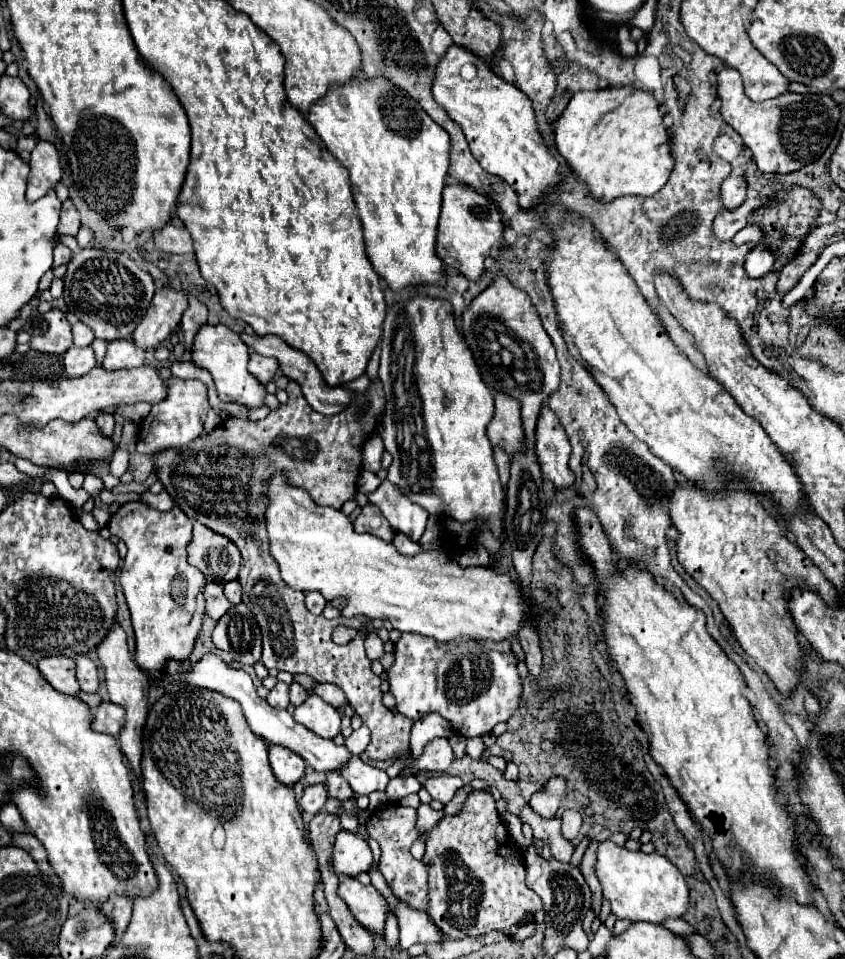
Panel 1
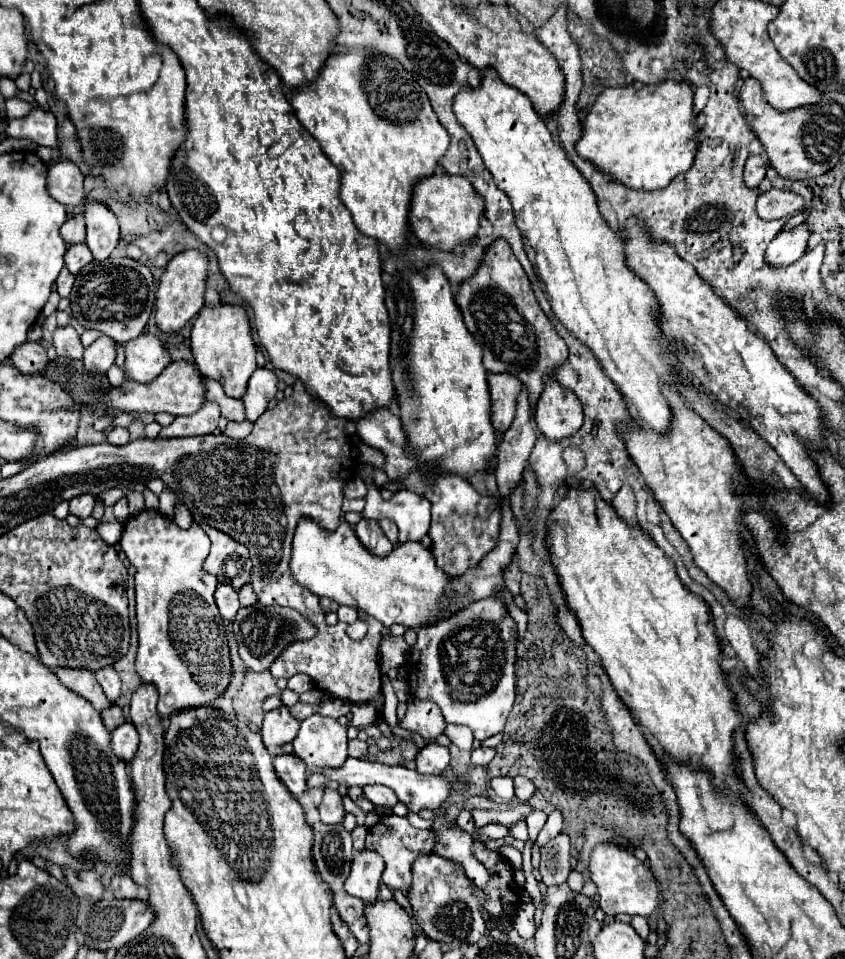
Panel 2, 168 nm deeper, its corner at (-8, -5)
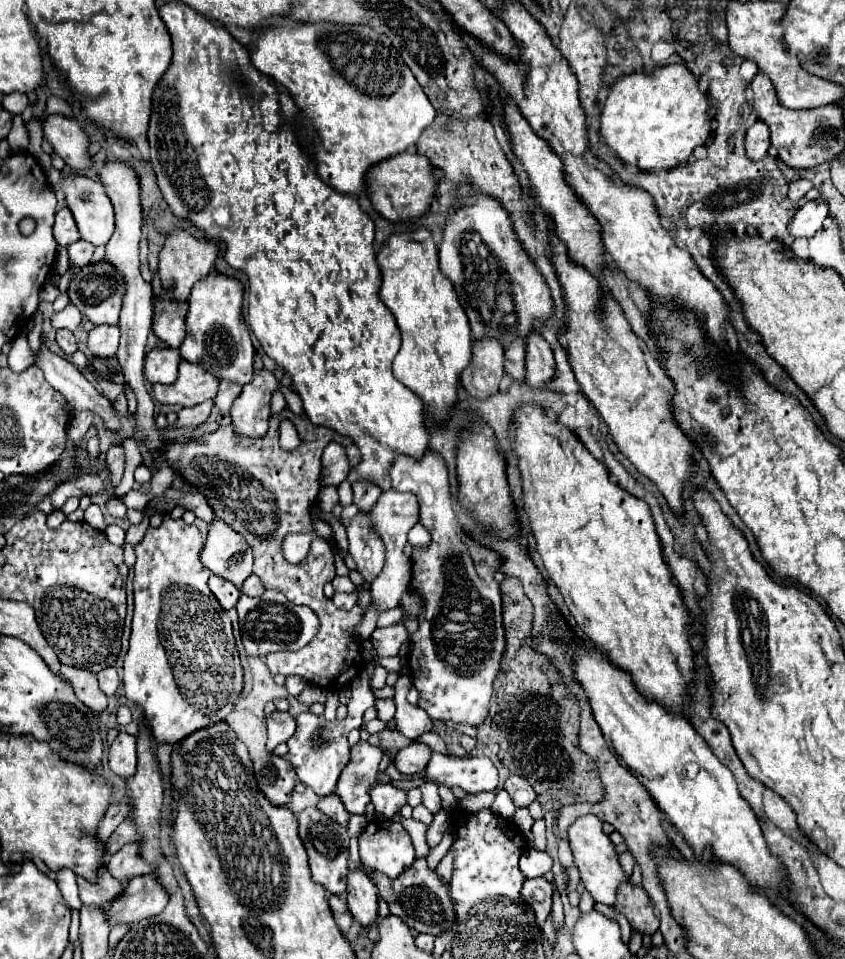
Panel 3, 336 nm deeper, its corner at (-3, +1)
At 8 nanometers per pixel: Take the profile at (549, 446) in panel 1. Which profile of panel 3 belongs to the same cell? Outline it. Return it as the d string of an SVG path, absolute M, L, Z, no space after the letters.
M531 330L527 336L527 350L525 350L525 370L527 382L531 386L547 386L555 374L555 360L547 340Z

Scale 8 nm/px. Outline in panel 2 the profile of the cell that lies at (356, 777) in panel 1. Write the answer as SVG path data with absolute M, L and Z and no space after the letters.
M364 786L364 796L376 804L376 806L384 806L384 808L392 808L398 800L396 800L396 794L392 792L392 788L388 786Z

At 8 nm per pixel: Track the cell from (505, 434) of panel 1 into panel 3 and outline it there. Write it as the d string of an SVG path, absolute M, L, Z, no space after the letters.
M487 338L487 342L473 340L471 362L461 374L463 388L479 400L487 398L491 394L497 394L503 372L501 342L495 342L495 338Z

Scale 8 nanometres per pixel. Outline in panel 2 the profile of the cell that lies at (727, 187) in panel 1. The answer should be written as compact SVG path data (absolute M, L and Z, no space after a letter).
M750 156L744 166L744 184L748 188L758 188L766 176L766 158Z

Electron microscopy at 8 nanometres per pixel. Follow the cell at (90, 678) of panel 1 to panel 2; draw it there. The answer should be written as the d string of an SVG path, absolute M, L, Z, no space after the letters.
M102 668L100 672L96 672L96 680L102 686L106 698L110 702L116 702L116 698L120 696L120 678L116 674L114 668Z

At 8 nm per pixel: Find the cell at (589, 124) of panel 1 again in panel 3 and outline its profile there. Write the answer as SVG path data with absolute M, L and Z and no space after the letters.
M669 64L657 66L649 72L623 76L611 86L609 98L601 112L601 136L627 166L639 166L645 172L669 170L685 164L695 148L707 144L711 138L711 120L709 96L699 88L699 80L683 64Z

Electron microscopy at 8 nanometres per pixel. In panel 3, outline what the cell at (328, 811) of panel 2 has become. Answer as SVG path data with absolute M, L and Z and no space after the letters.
M329 794L327 798L321 798L319 804L317 804L317 808L323 814L327 814L331 820L335 820L339 826L345 826L347 828L349 814L347 814L347 810L343 810L343 802L339 802L339 798L335 794Z

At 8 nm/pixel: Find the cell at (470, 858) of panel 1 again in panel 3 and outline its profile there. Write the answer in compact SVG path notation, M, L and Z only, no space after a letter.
M415 860L415 864L397 878L387 878L387 876L379 874L377 870L371 870L363 864L359 864L359 868L363 868L371 876L371 880L375 882L375 886L379 890L379 898L383 898L389 904L391 914L403 918L407 922L407 926L415 928L417 932L429 932L429 934L437 936L437 934L449 930L449 926L455 922L449 886L443 884L439 880L439 876L427 868L425 860Z

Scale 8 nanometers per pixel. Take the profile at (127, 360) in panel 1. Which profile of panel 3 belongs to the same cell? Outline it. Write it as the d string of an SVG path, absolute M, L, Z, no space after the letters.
M153 348L145 358L145 378L151 384L171 384L177 378L177 366L181 362L175 348Z

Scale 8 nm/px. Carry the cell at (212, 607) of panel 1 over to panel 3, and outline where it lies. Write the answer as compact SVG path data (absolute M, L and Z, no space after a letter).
M209 576L209 588L215 594L215 598L219 600L219 604L223 606L223 610L231 610L241 596L241 590L237 586L233 586L231 582L227 582L225 578L219 578L219 576Z

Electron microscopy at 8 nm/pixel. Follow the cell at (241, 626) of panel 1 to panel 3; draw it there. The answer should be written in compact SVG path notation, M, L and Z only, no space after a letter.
M265 590L265 594L259 598L241 594L241 598L237 600L237 612L243 646L249 656L265 656L269 652L281 650L299 650L309 644L319 630L319 620L311 608L289 602L277 590Z

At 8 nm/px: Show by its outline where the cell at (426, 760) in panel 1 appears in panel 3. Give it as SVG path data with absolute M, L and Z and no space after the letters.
M409 744L399 750L399 754L395 758L395 768L405 776L413 776L413 774L419 774L425 770L425 766L429 764L429 758L431 758L429 746Z

